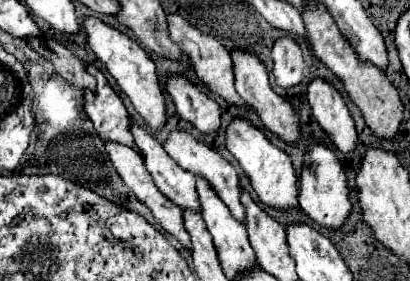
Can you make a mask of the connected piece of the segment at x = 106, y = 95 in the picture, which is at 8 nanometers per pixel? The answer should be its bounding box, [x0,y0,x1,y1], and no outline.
[84,66,134,148]

